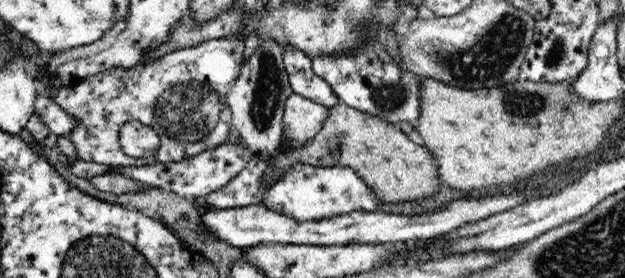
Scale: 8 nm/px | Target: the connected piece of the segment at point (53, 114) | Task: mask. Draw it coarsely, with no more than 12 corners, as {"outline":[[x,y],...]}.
{"outline":[[46,93],[36,95],[34,113],[49,132],[68,137],[76,127]]}

